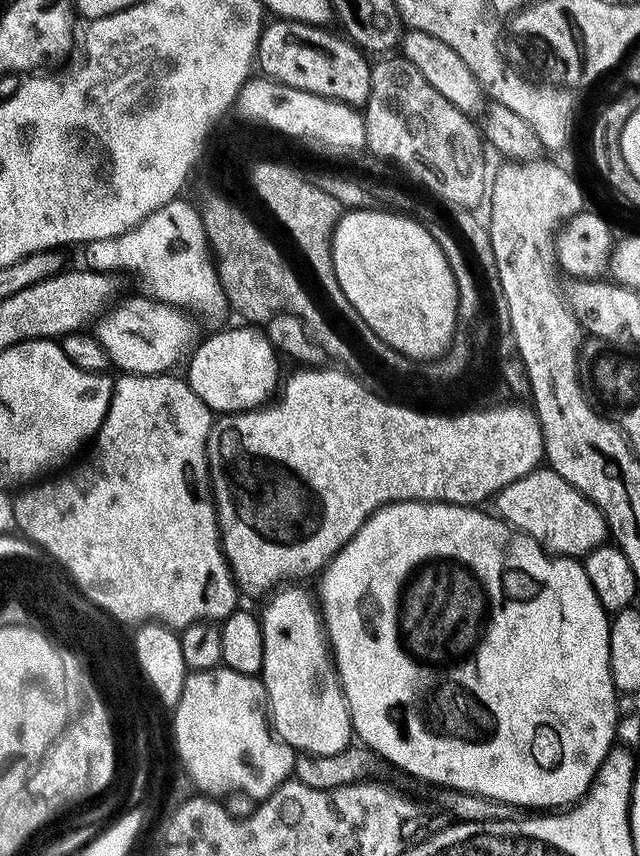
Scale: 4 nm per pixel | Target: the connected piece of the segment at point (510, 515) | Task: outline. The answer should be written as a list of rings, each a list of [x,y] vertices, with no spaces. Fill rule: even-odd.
[[[547,466],[526,474],[518,482],[510,482],[494,497],[495,515],[518,532],[537,540],[541,548],[552,556],[583,558],[609,539],[608,523],[603,513],[594,506],[566,478]]]

